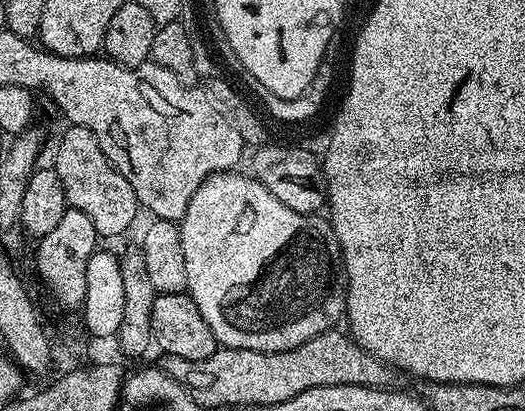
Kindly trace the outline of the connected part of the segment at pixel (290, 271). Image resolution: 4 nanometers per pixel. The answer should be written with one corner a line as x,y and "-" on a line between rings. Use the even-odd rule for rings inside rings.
236,170
220,171
218,175
207,177
199,189
195,189
195,197
191,197
191,205
187,205
187,213
179,221
181,240
183,241
183,261
187,261
187,285
185,291
195,301
199,313
203,313
203,321
211,328
221,347
235,349
251,349
252,351
286,351
303,345
303,341
311,341
324,331
334,330
337,322
342,322
345,314
345,273
341,266
341,250
333,235
333,228
328,218
320,214
304,215
295,213
295,209
287,209
275,193
268,191
252,174
237,175

